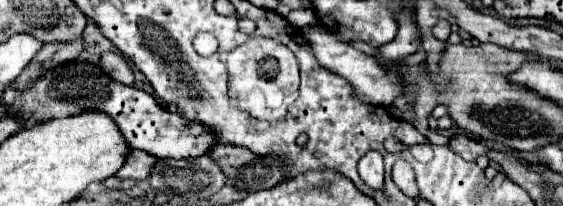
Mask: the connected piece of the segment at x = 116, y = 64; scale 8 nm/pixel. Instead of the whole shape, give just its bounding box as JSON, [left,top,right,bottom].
[99,53,133,85]

